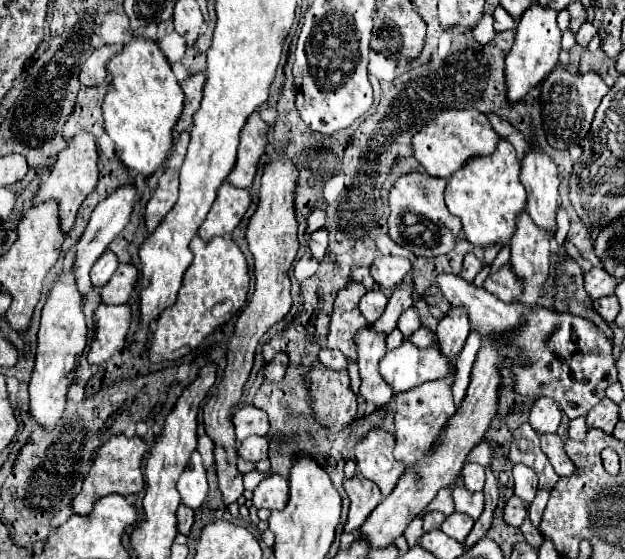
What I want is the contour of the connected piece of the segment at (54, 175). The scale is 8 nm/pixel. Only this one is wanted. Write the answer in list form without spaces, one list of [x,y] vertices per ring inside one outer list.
[[[80,131],[76,137],[72,137],[72,141],[66,145],[66,149],[62,149],[58,153],[58,161],[54,163],[52,173],[48,175],[48,179],[42,181],[40,191],[34,199],[34,203],[42,203],[48,199],[56,199],[60,203],[60,225],[62,231],[70,231],[76,219],[76,211],[82,205],[82,201],[96,189],[100,177],[100,169],[98,169],[98,147],[96,147],[96,139],[90,131]]]

